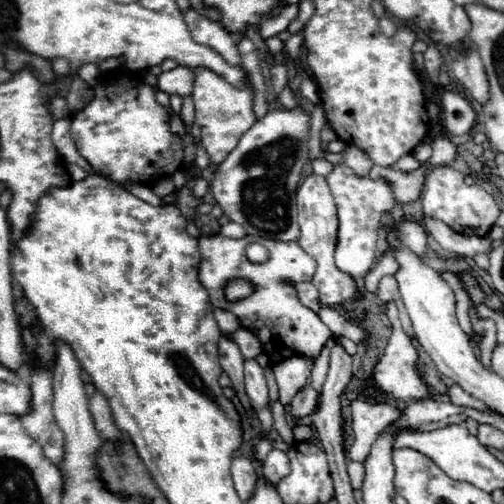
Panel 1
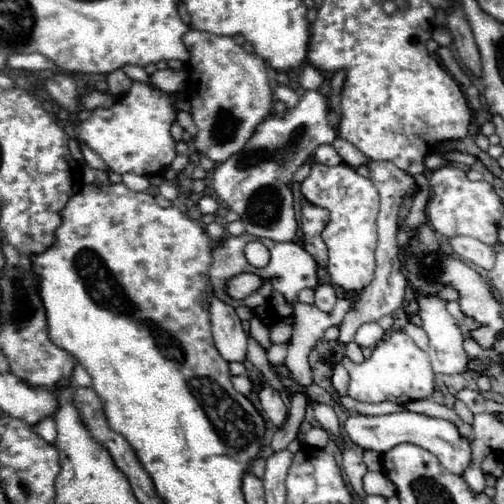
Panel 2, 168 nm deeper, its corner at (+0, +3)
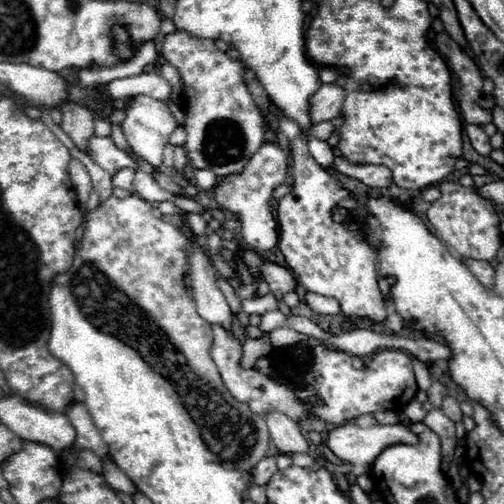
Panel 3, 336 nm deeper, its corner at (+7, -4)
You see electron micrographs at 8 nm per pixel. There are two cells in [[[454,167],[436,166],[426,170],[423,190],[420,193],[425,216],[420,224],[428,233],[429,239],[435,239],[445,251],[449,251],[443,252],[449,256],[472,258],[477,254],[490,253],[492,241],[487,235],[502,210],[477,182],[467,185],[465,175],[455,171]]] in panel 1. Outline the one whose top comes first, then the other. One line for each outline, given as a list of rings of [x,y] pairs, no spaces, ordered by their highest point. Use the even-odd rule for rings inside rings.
[[[436,166],[426,170],[423,190],[420,193],[423,213],[431,218],[439,219],[461,234],[485,237],[497,222],[502,213],[495,199],[481,189],[477,182],[473,185],[465,183],[465,175],[455,171],[455,166]]]
[[[427,215],[423,217],[421,226],[428,233],[429,239],[437,241],[449,256],[472,258],[477,254],[490,253],[492,248],[491,239],[485,237],[477,237],[472,235],[461,234],[453,231],[446,223],[439,219],[431,218]]]

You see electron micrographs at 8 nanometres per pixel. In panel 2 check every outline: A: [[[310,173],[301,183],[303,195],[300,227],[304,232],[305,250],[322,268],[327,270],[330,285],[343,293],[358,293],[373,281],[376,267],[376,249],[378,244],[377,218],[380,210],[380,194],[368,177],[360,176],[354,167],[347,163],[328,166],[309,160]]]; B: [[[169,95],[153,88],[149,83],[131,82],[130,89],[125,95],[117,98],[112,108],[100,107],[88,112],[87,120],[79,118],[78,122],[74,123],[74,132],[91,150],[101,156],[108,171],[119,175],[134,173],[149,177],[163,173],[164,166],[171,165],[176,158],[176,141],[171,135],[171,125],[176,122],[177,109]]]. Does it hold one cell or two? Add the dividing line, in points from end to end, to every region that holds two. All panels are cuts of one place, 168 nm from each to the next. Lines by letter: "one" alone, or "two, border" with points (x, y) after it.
A: two, border (304, 199), (328, 213), (320, 231), (327, 252), (326, 268)
B: one

